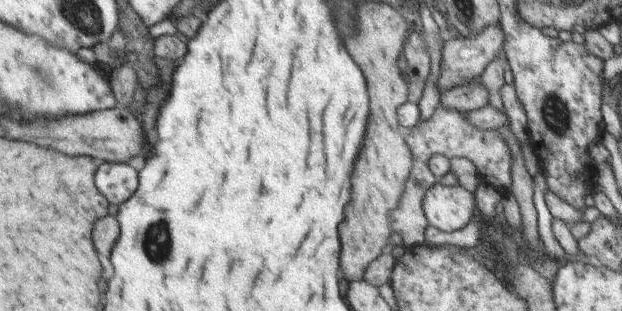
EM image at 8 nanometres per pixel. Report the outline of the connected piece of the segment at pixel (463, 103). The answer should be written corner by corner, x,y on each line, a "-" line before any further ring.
475,77
462,86
452,87
442,92
439,99
442,108
468,113
488,105
488,90
484,82

